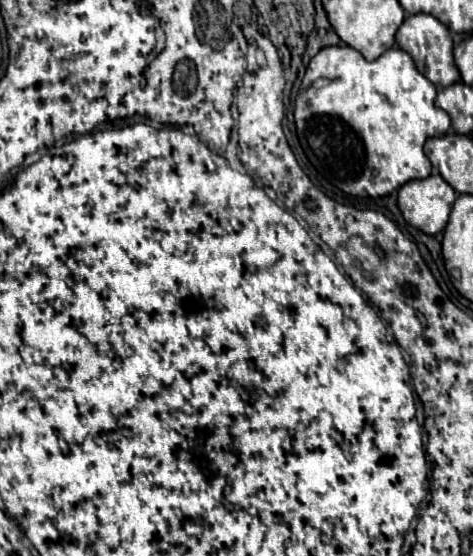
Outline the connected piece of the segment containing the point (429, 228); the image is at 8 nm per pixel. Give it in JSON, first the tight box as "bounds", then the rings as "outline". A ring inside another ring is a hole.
{"bounds":[397,174,455,234],"outline":[[[431,174],[423,180],[403,184],[397,204],[411,226],[425,234],[437,234],[445,228],[455,198],[455,190],[439,174]]]}

